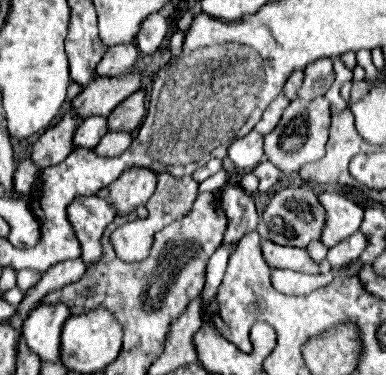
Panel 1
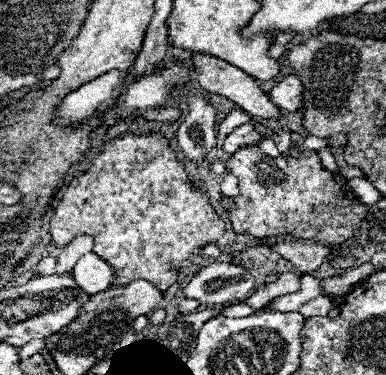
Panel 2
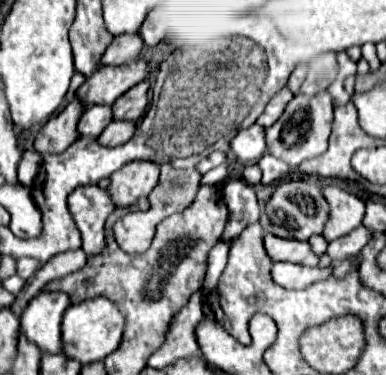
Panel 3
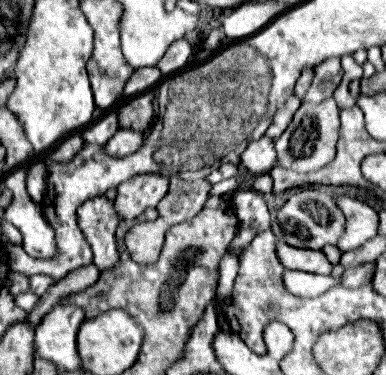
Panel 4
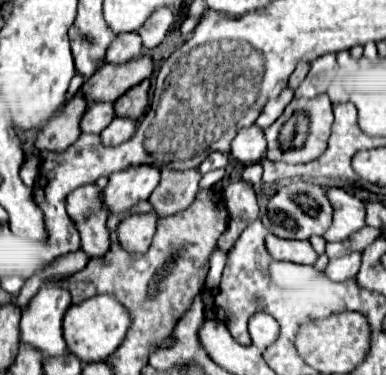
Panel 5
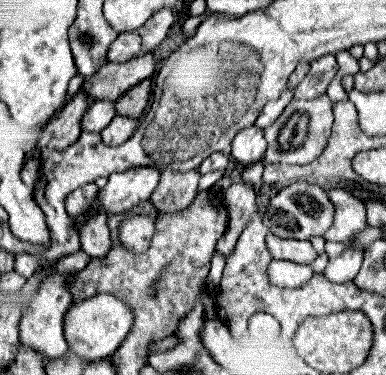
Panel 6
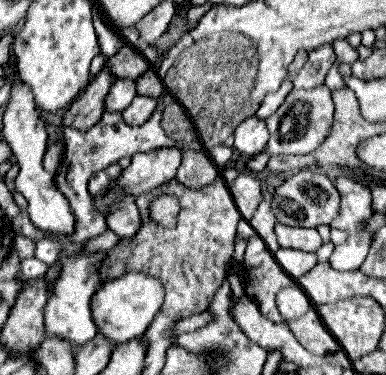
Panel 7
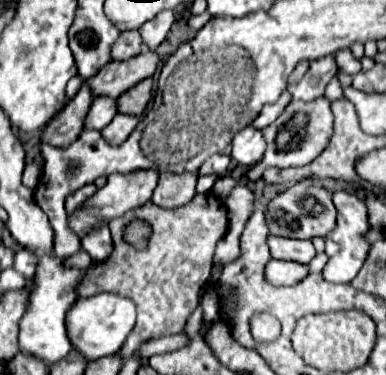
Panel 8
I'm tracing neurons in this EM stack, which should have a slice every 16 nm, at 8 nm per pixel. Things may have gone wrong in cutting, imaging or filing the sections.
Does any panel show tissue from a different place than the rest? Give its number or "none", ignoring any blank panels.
2

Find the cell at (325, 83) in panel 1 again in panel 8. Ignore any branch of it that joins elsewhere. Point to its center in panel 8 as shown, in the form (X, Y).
(322, 71)

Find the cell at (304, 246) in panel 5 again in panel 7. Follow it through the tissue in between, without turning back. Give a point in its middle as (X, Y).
(297, 238)

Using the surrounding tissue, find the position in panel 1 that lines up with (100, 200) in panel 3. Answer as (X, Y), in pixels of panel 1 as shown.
(98, 210)

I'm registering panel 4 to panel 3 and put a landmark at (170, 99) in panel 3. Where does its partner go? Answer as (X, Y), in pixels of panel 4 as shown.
(177, 111)

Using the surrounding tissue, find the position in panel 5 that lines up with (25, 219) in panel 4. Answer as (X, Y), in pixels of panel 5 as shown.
(13, 200)

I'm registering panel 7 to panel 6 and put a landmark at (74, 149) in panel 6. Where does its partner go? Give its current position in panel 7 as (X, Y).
(96, 130)

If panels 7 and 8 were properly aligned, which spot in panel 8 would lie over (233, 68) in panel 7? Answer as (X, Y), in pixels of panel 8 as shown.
(232, 78)

